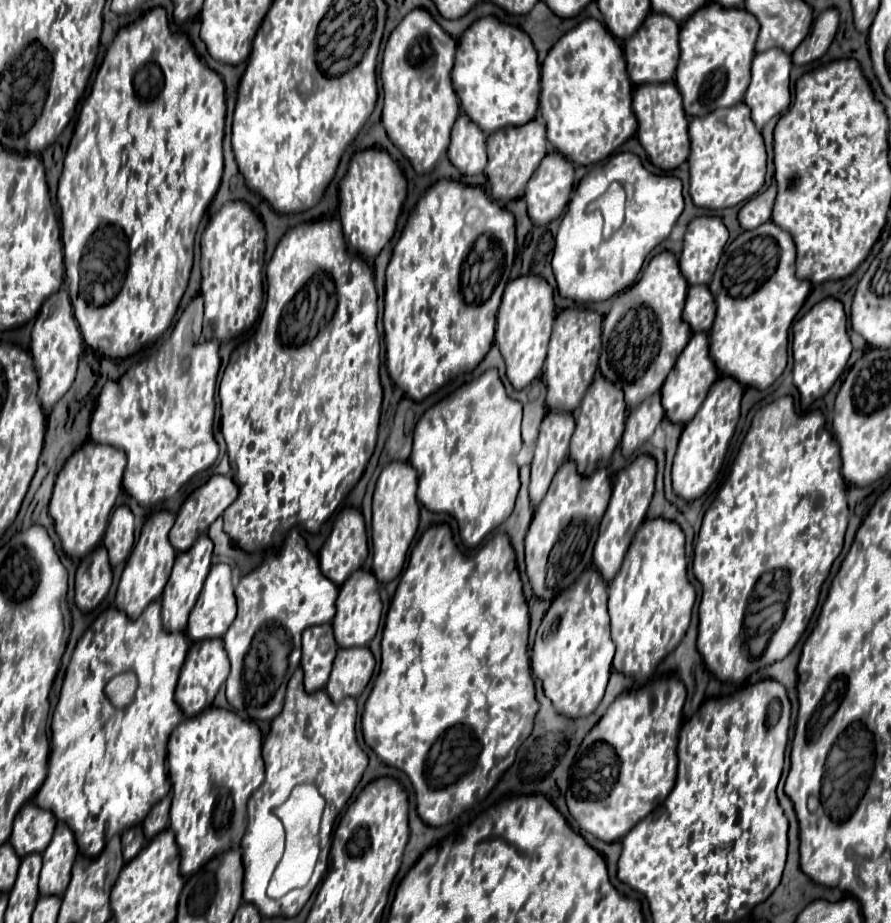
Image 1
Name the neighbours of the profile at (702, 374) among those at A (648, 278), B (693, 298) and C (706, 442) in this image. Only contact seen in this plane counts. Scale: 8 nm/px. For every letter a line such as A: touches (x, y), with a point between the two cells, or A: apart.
A: touches (675, 362)
B: touches (699, 332)
C: touches (703, 400)

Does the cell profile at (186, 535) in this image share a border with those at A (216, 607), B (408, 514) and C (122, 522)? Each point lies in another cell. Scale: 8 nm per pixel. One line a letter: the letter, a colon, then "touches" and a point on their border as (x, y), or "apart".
A: apart
B: apart
C: apart

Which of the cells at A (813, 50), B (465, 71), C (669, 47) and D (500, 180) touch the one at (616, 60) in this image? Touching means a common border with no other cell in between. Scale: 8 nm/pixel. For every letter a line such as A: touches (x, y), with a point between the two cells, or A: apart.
A: apart
B: touches (540, 89)
C: touches (625, 65)
D: touches (545, 130)

